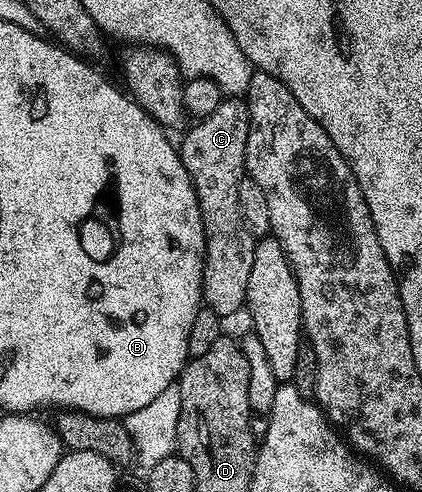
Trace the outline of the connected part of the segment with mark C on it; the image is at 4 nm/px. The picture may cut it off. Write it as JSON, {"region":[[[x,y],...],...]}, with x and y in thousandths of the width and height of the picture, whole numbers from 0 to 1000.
{"region":[[[536,197],[493,238],[467,244],[450,268],[429,276],[431,291],[422,299],[422,317],[431,321],[436,343],[445,343],[445,360],[464,384],[464,400],[474,417],[474,433],[483,449],[488,476],[488,537],[479,565],[479,606],[495,630],[509,632],[519,644],[555,640],[583,624],[588,596],[588,563],[597,557],[597,514],[607,480],[578,457],[578,441],[569,433],[569,368],[583,346],[583,297],[592,268],[592,211],[573,197]]]}

